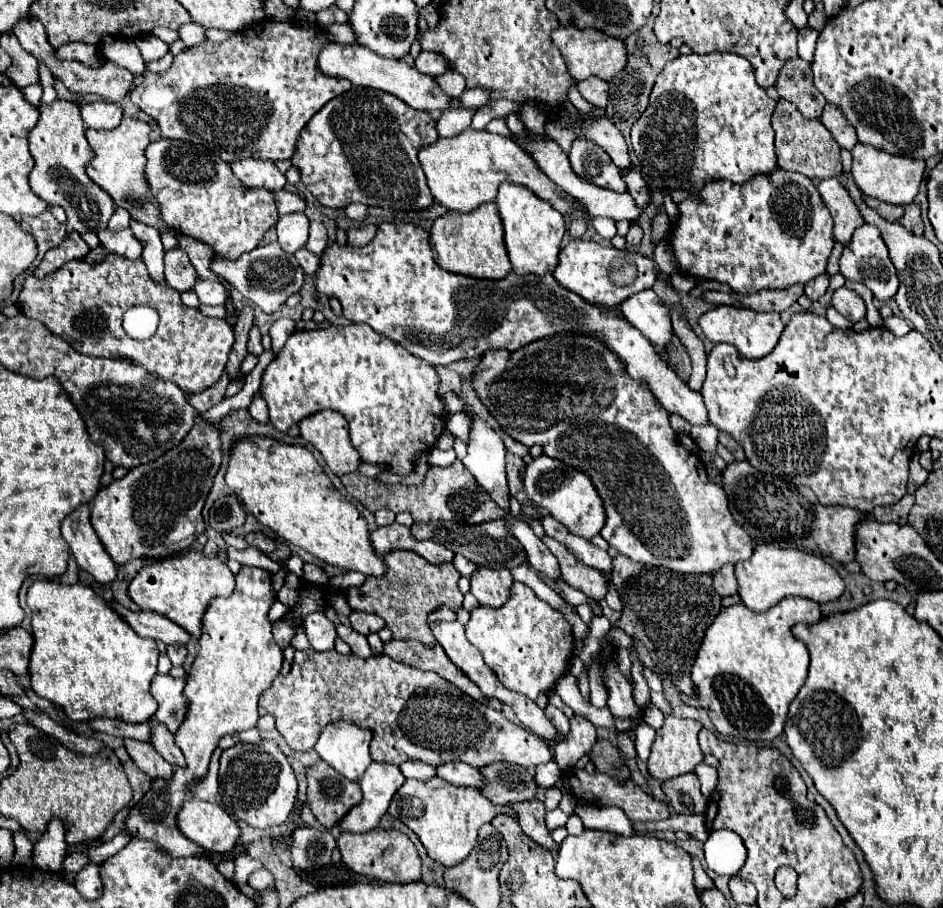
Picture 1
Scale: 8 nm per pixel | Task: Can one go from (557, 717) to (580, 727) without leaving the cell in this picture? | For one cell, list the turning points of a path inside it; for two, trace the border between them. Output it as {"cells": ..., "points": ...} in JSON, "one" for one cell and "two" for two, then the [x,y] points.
{"cells":"two","points":[[557,742],[561,742],[568,735],[568,732],[570,731],[569,719]]}

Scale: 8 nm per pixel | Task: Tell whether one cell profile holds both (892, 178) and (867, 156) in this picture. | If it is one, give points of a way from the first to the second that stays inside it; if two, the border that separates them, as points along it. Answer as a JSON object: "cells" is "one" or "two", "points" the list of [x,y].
{"cells":"one","points":[[879,168]]}

